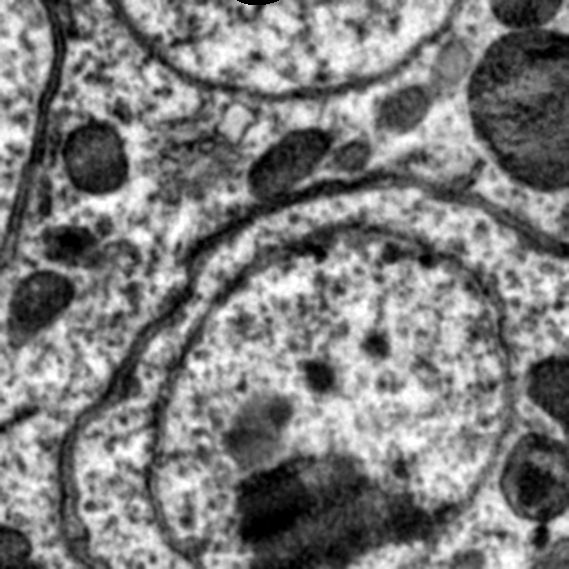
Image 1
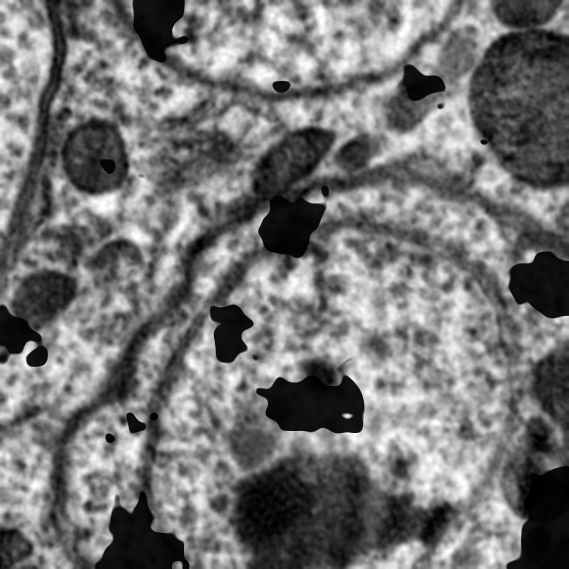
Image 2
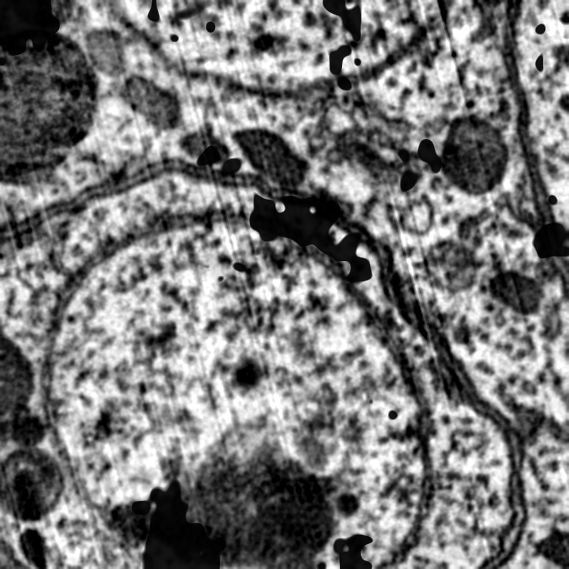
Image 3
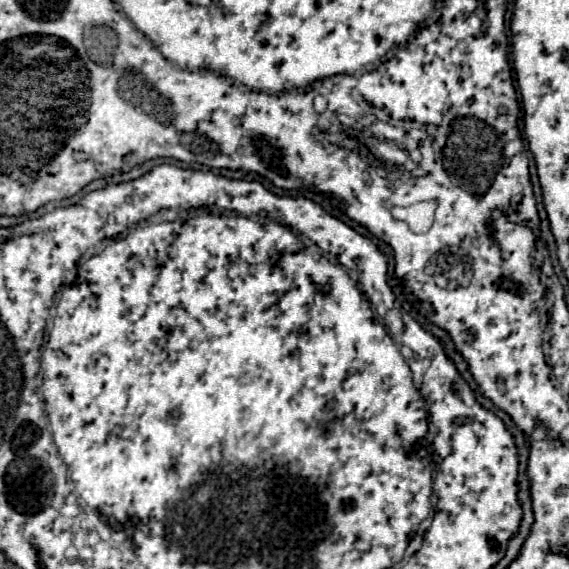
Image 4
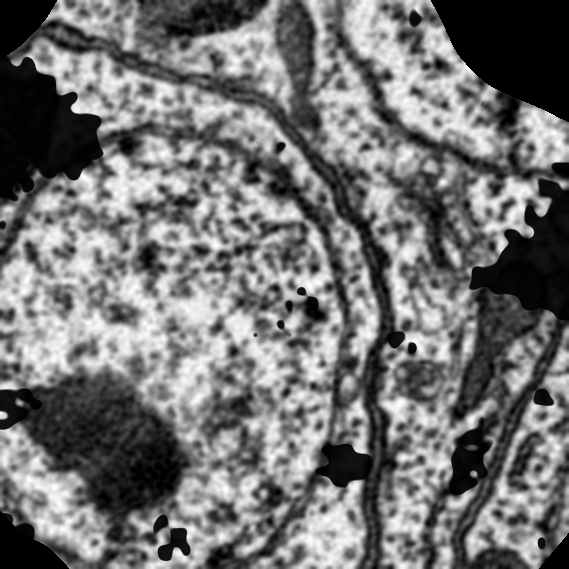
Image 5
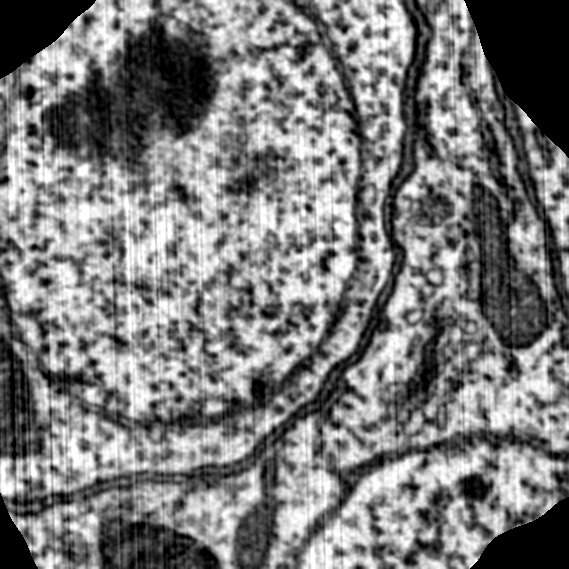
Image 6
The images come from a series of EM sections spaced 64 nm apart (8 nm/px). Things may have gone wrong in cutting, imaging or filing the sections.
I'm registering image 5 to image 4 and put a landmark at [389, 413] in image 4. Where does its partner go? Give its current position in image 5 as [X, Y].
[282, 451]

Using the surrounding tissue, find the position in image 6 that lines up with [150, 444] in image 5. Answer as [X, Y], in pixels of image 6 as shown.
[178, 106]

